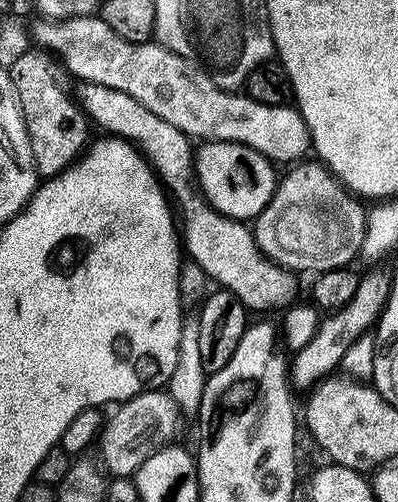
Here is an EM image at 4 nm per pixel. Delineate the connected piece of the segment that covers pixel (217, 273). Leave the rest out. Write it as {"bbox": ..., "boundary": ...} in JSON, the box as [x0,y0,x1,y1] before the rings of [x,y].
{"bbox":[77,81,295,310],"boundary":[[[83,81],[77,87],[77,100],[91,122],[97,128],[99,125],[103,134],[122,137],[135,145],[145,164],[157,173],[165,192],[176,206],[180,233],[184,238],[184,249],[189,260],[199,264],[215,286],[236,295],[236,299],[240,299],[247,310],[285,310],[295,300],[295,274],[266,260],[254,242],[249,224],[241,225],[236,218],[225,217],[225,212],[213,209],[202,196],[196,184],[196,176],[194,177],[196,149],[187,133],[180,131],[180,127],[172,127],[172,123],[160,119],[160,115],[155,115],[153,111],[148,111],[148,107],[140,103],[140,99],[132,99],[132,95],[124,91],[98,85],[94,81]]]}

